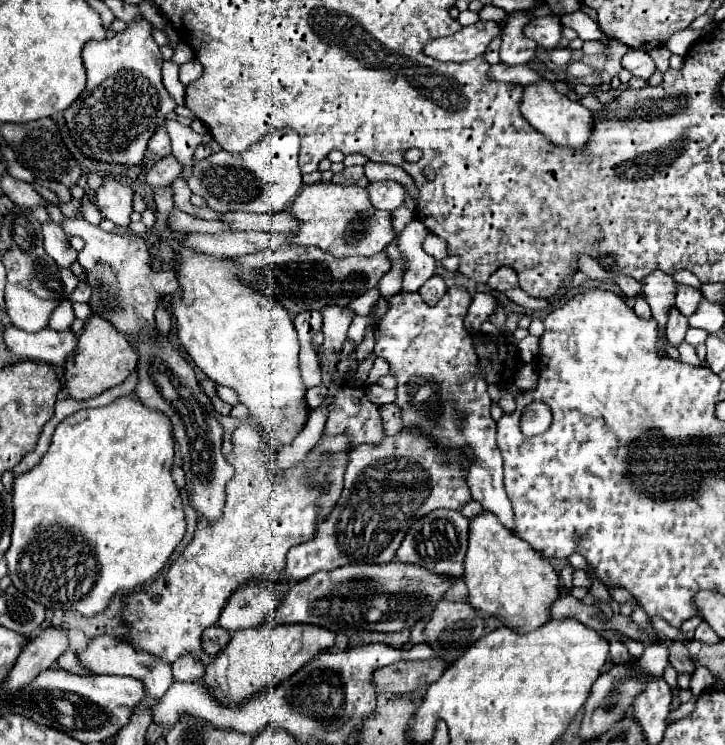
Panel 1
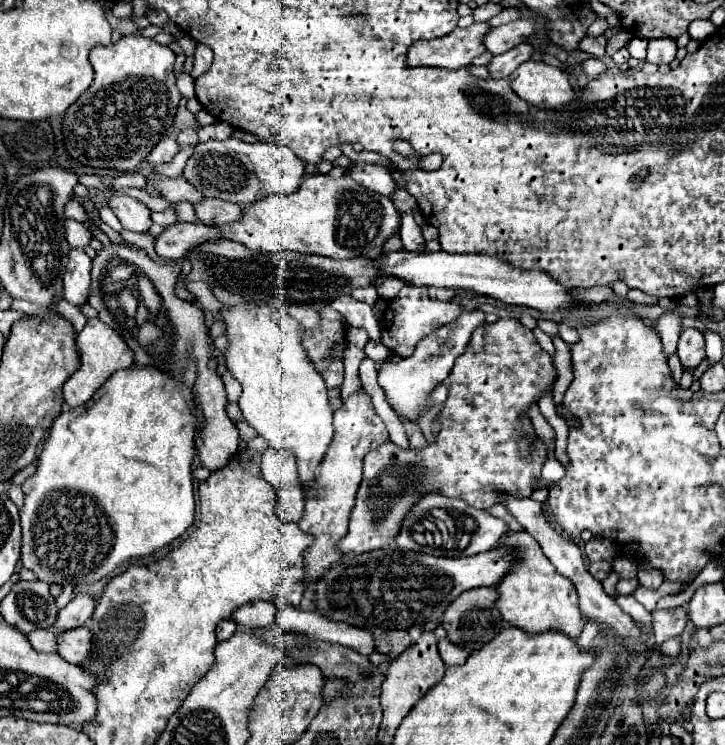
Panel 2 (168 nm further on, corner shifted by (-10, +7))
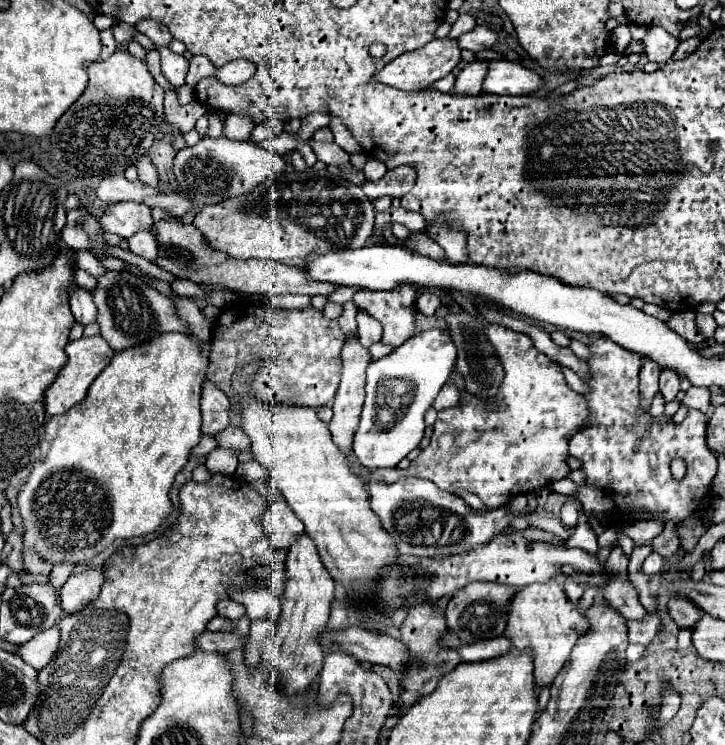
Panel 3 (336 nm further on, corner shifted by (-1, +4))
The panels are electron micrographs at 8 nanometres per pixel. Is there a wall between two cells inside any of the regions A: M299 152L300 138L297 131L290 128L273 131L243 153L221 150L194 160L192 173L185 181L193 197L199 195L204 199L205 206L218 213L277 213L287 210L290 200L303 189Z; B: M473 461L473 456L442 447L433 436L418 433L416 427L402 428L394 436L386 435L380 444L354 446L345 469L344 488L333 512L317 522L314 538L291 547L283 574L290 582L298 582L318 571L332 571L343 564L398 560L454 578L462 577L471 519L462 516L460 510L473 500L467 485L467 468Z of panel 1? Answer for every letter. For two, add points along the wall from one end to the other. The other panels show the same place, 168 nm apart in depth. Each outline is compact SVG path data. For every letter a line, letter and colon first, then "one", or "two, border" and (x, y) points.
A: one
B: two, border (459, 510), (435, 509), (418, 518), (406, 531), (395, 550), (395, 559)

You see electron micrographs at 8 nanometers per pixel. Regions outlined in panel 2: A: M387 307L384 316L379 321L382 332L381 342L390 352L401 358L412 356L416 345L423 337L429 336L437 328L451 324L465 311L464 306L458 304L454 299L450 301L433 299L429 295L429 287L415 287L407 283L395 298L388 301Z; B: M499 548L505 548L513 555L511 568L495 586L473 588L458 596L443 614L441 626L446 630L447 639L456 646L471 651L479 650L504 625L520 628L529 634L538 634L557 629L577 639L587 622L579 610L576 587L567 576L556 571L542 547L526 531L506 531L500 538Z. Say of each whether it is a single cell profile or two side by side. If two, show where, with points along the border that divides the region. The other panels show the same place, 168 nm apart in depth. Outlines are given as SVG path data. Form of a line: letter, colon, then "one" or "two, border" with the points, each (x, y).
A: one
B: two, border (495, 586), (496, 598), (494, 606), (499, 611), (504, 624)

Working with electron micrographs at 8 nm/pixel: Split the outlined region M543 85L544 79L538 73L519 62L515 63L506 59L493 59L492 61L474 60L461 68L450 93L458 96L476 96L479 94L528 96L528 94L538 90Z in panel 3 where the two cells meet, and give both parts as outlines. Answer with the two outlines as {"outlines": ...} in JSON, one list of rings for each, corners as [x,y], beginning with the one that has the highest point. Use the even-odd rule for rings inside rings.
{"outlines":[[[[506,59],[487,61],[482,94],[528,96],[544,85],[544,79],[528,66]]],[[[474,60],[461,68],[456,76],[455,84],[451,88],[452,95],[476,96],[482,94],[483,81],[487,73],[488,62]]]]}

